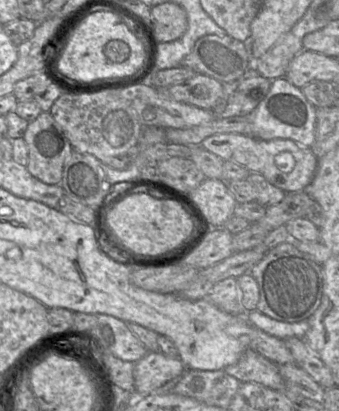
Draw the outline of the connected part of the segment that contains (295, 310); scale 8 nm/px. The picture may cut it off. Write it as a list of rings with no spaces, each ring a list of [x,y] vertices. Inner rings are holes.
[[[293,241],[281,243],[269,250],[249,272],[259,287],[257,311],[282,322],[307,320],[319,307],[323,294],[322,265],[300,252]]]

